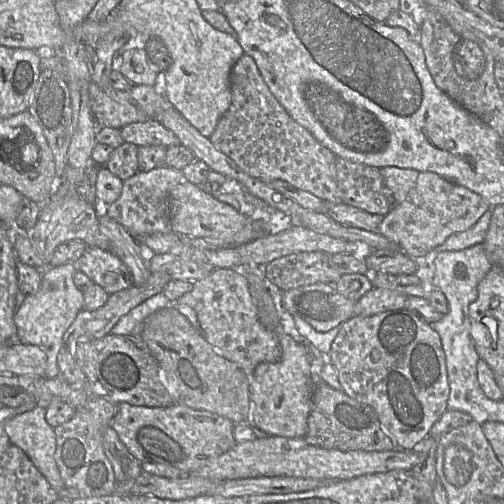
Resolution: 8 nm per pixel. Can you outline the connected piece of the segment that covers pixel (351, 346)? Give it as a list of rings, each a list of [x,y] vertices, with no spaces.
[[[407,309],[389,310],[368,317],[352,316],[341,324],[329,355],[341,390],[374,409],[395,449],[413,449],[429,435],[432,425],[447,410],[449,384],[440,336]]]

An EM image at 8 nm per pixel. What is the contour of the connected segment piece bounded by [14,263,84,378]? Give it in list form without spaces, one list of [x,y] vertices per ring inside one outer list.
[[[67,263],[56,267],[48,267],[43,273],[40,290],[26,295],[15,313],[16,341],[40,347],[47,356],[45,376],[56,378],[59,374],[57,358],[62,347],[65,332],[84,309],[84,294],[74,284],[76,264]]]

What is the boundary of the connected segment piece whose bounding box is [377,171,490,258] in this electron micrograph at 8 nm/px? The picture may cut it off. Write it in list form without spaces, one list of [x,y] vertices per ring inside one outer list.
[[[430,171],[419,172],[415,186],[410,190],[406,199],[390,206],[391,210],[384,216],[378,227],[378,233],[390,239],[411,258],[426,255],[445,240],[459,232],[471,228],[479,218],[490,208],[490,205],[477,193],[470,189],[447,180]]]

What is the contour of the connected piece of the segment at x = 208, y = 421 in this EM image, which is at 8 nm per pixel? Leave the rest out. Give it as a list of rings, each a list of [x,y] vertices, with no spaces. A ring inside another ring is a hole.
[[[125,402],[115,405],[117,413],[111,422],[111,427],[115,429],[129,452],[141,463],[159,462],[185,473],[192,473],[232,449],[237,443],[233,432],[235,423],[212,412],[196,410],[178,403],[159,408],[134,406]]]

